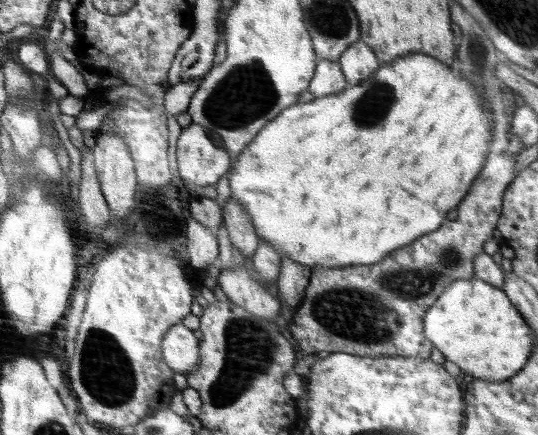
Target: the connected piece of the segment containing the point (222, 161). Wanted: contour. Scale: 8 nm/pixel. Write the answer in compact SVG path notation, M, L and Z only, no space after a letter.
M195 122L182 128L176 156L181 181L191 188L207 186L210 192L231 165L231 159L223 147L219 143L213 145L207 137L205 126Z

